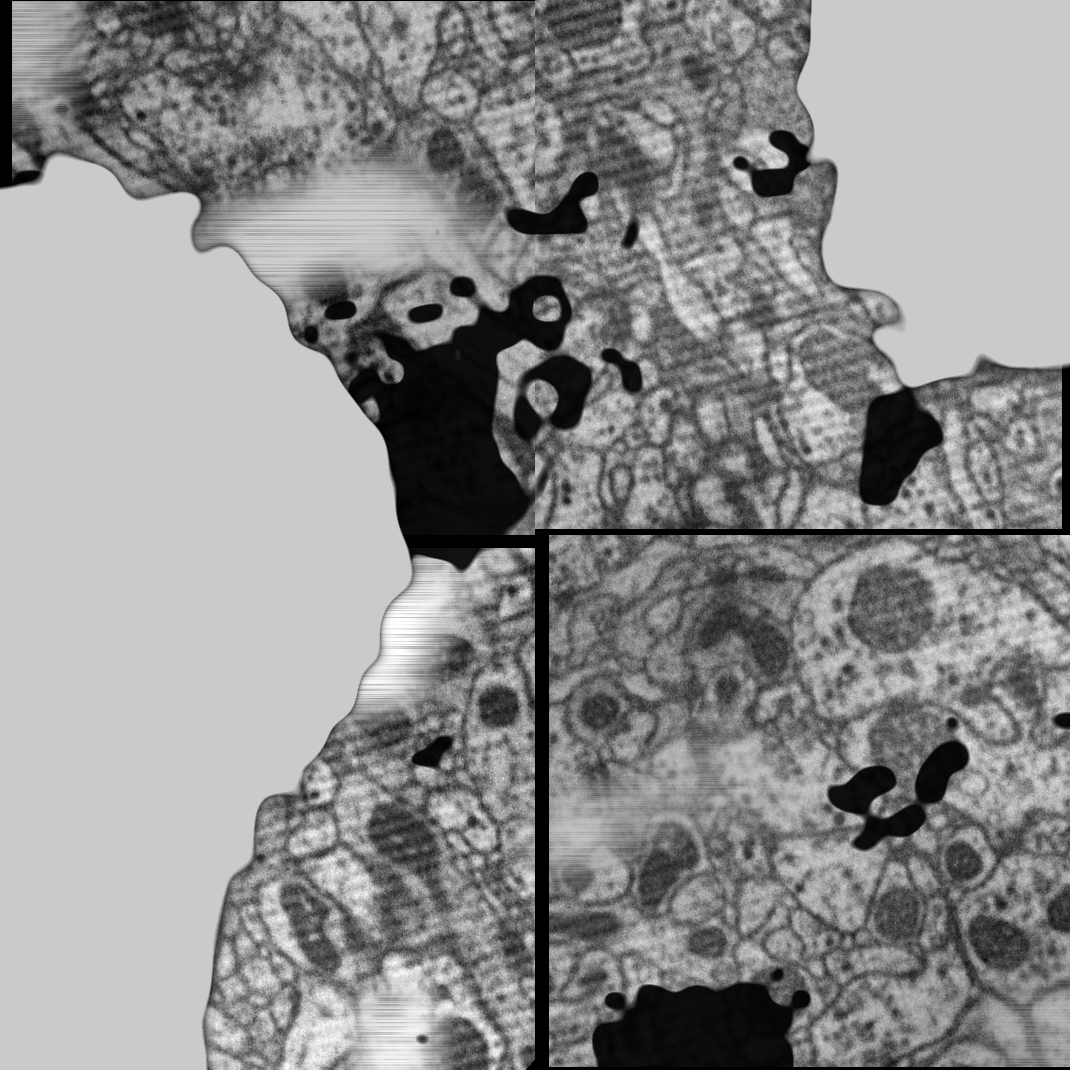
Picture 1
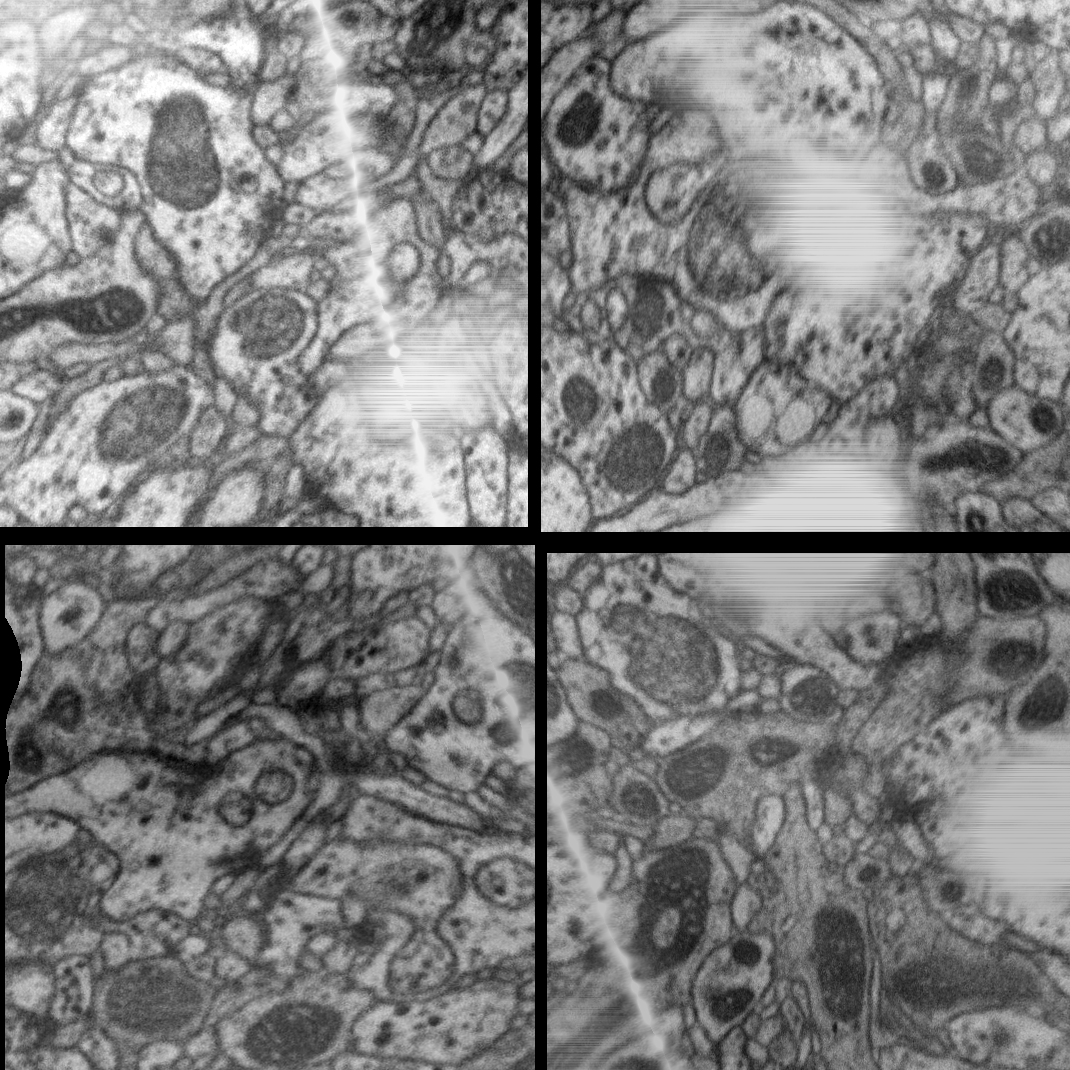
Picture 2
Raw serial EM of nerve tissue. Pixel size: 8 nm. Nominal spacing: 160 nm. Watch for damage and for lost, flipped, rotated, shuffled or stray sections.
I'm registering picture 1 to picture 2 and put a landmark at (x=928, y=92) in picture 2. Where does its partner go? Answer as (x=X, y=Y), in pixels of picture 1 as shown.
(x=750, y=592)

